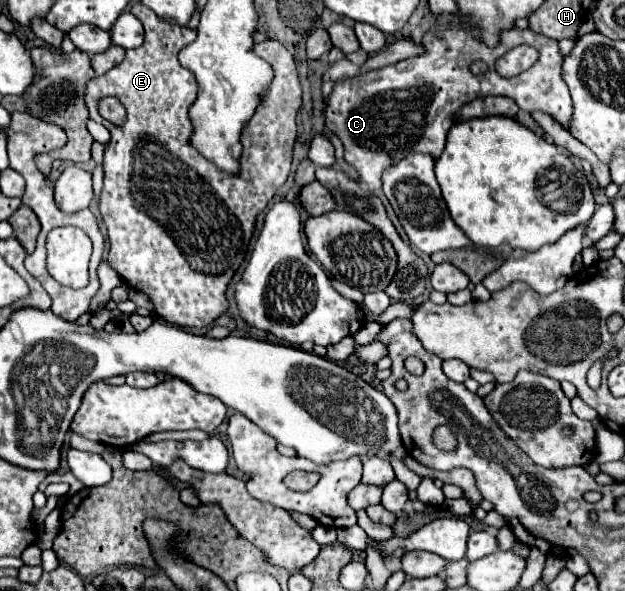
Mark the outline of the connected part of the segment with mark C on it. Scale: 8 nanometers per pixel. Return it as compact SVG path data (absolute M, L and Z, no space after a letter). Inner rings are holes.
M445 28L441 36L427 32L423 36L425 54L407 58L381 70L371 70L335 82L325 108L325 126L343 142L345 160L355 166L365 186L375 192L381 188L381 174L389 164L397 164L411 152L429 154L439 160L447 132L453 126L453 114L473 98L485 96L507 96L515 100L521 110L545 112L553 116L563 128L569 126L573 104L569 88L561 78L563 56L557 40L535 34L531 30L507 30L501 34L501 42L495 48L483 44L473 30ZM517 44L529 44L539 50L539 60L525 72L505 78L497 74L495 62ZM481 60L489 66L489 72L473 76L469 66Z

